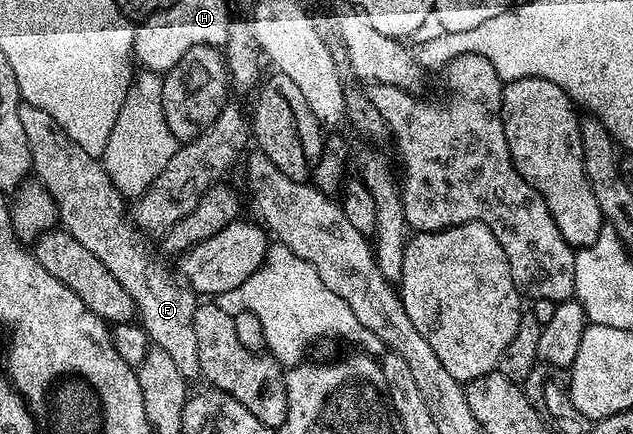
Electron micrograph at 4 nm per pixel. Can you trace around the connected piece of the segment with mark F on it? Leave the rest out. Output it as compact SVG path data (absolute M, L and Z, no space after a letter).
M22 104L20 124L23 125L24 136L27 137L33 173L53 196L58 206L58 221L61 229L69 232L76 240L80 240L80 244L84 244L84 248L88 248L88 252L92 252L92 256L96 256L96 260L100 260L100 264L104 264L104 268L108 268L108 272L116 276L116 280L120 280L124 292L132 296L137 321L146 329L151 343L164 348L164 352L168 352L172 360L176 360L176 368L180 368L180 372L187 380L194 380L194 377L197 379L202 369L200 368L200 348L196 344L194 313L200 302L194 291L175 271L175 275L170 271L168 263L154 258L154 250L145 242L147 239L143 231L137 229L133 221L128 220L127 199L116 188L116 184L112 184L108 172L99 159L88 155L80 144L76 144L64 132L56 120L52 120L48 112L34 105Z

